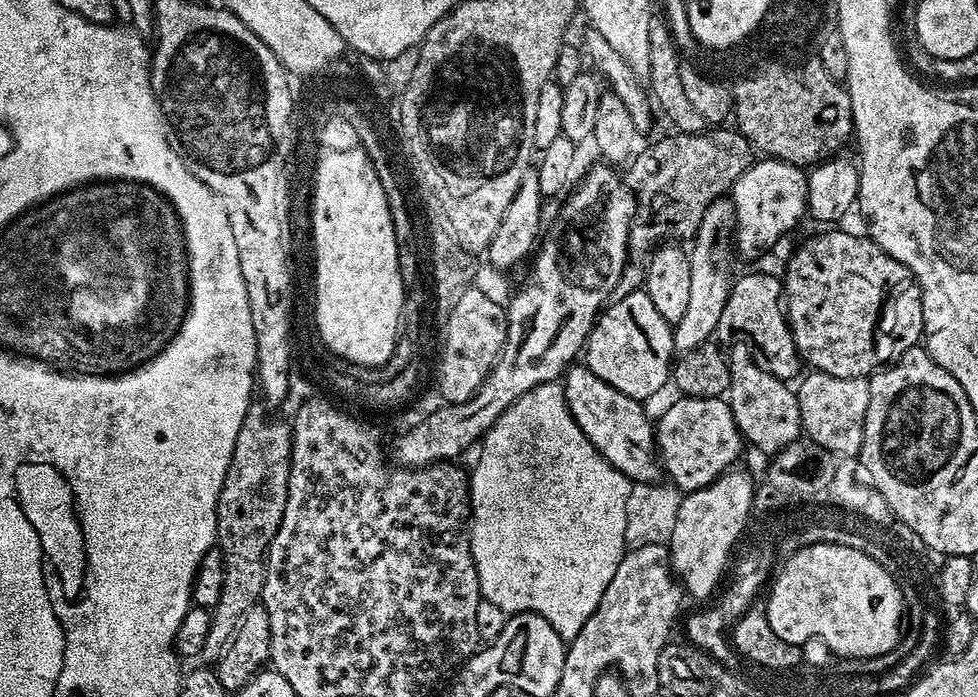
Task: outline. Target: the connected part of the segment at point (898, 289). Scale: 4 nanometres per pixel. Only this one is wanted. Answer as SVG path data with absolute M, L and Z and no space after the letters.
M820 230L817 236L812 236L809 240L804 240L796 248L796 253L788 260L788 269L782 272L782 292L786 297L786 315L788 325L794 334L796 348L800 352L801 361L809 369L834 374L834 378L868 378L874 370L881 367L882 362L889 358L895 358L906 349L919 345L924 335L924 315L922 314L922 298L920 288L916 285L916 280L912 272L902 262L890 258L886 250L882 250L867 235L855 236L852 232L828 232L832 230Z

